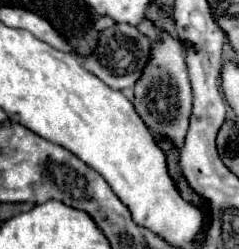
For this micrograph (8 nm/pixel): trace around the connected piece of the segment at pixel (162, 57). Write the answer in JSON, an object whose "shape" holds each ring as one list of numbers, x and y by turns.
{"shape":[[165,31,161,33,161,39,163,39,161,43,153,45,151,61,147,63,139,83,135,85,133,105,155,135,173,139,175,145,181,149,189,125,189,115,191,115,191,85,189,85,185,57,179,41,167,35]]}

